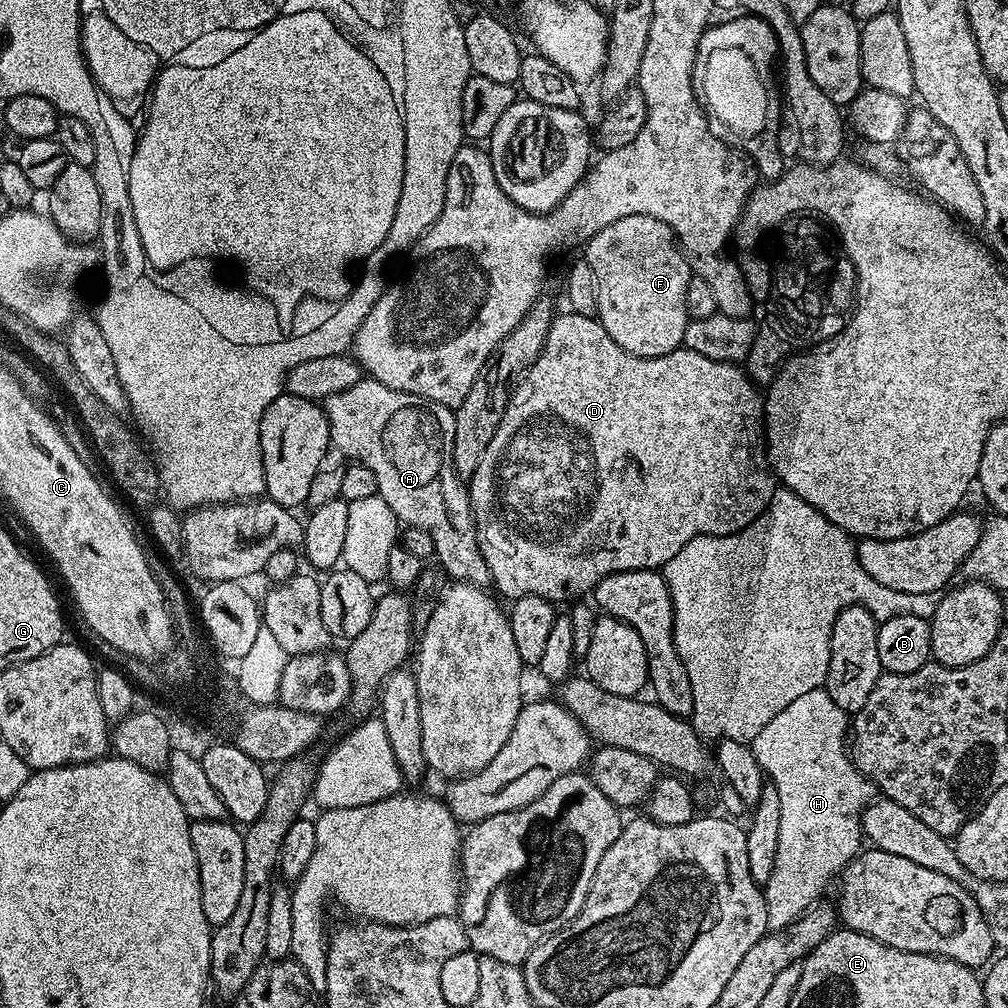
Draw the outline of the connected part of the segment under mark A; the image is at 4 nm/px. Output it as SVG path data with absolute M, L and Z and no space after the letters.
M362 378L348 390L329 396L323 401L322 407L328 416L331 447L342 450L349 461L366 466L370 474L374 474L378 495L390 506L401 525L426 530L426 534L430 534L435 559L443 568L445 577L456 582L487 585L492 575L476 542L474 507L468 501L468 492L464 489L467 487L456 478L452 461L455 411L433 400L423 400L421 396L390 390L390 386L382 386L382 382L371 378Z

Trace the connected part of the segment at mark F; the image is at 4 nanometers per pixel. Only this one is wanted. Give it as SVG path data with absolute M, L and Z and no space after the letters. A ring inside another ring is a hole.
M627 216L602 226L594 238L590 238L582 252L590 270L594 270L598 290L596 316L600 325L626 350L635 356L665 356L681 347L688 325L686 310L686 286L692 281L692 267L684 249L680 247L672 228L658 218L649 216Z

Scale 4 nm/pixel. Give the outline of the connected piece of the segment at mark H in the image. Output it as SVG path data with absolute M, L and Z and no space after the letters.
M815 688L810 690L810 694L802 694L795 702L790 702L782 714L773 718L767 726L762 726L762 734L755 736L750 741L752 752L757 758L758 766L763 774L778 790L778 799L782 802L782 823L778 830L778 854L774 854L774 870L770 870L770 878L762 885L764 901L766 902L766 918L768 919L769 929L775 930L784 928L788 924L794 923L798 917L809 908L813 907L821 899L820 891L832 880L832 875L843 873L844 869L856 859L861 851L862 831L861 831L861 813L874 800L874 785L869 779L856 769L850 755L850 748L846 741L850 736L850 716L849 713L842 711L830 698L830 694L824 688Z

